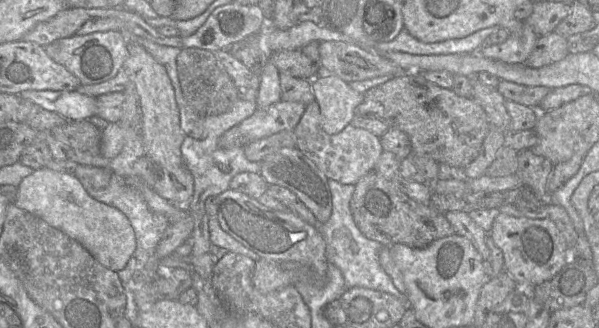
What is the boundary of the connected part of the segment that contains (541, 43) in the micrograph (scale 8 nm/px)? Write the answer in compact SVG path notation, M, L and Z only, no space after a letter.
M555 31L539 36L525 65L531 68L540 68L559 62L569 54L567 47L567 38Z

